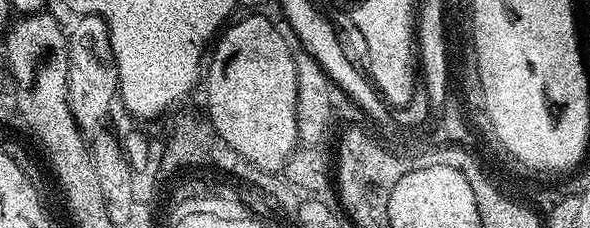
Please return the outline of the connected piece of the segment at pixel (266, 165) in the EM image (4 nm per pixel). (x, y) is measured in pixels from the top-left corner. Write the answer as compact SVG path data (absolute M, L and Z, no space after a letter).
M245 17L242 21L236 21L216 38L212 46L207 72L203 77L203 101L207 106L207 116L215 125L215 131L228 145L235 147L235 151L239 151L239 155L243 155L243 159L247 159L255 168L276 173L284 170L286 161L299 145L295 53L294 50L289 50L284 35L267 18Z

